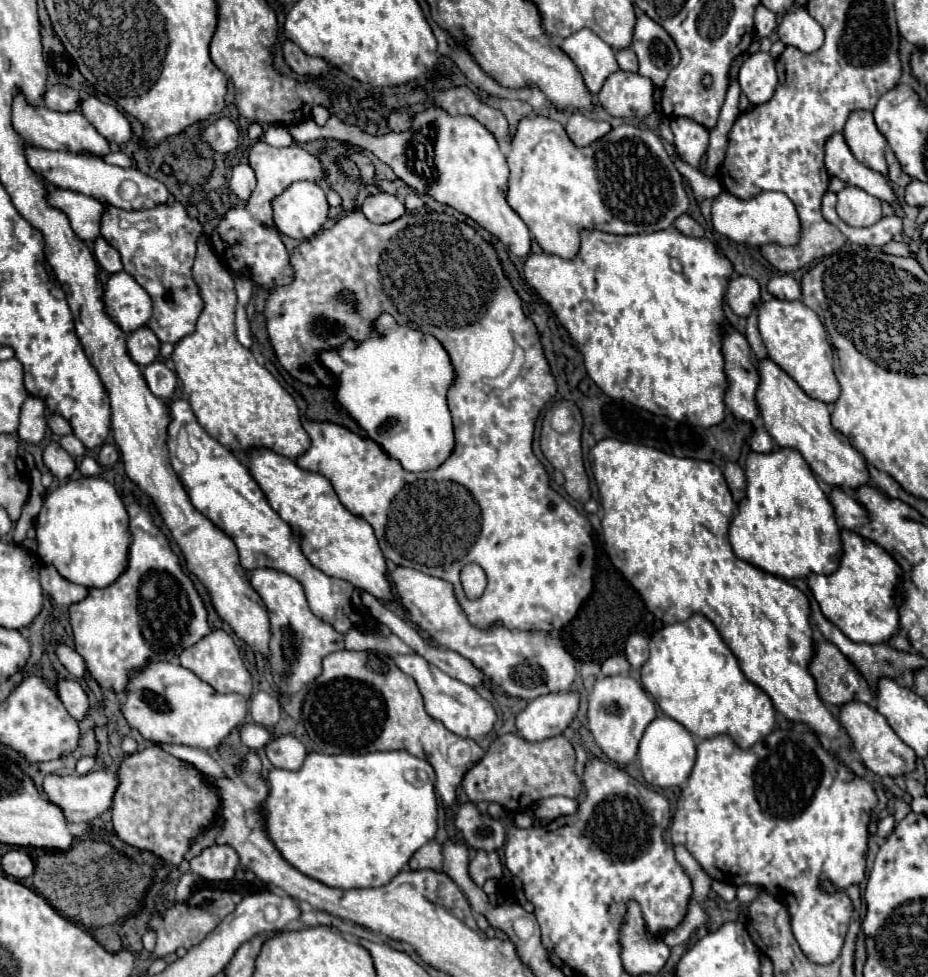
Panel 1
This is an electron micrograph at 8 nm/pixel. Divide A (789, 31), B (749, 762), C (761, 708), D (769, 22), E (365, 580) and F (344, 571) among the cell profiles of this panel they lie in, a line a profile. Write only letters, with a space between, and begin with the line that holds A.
A
B
C
D
E F

